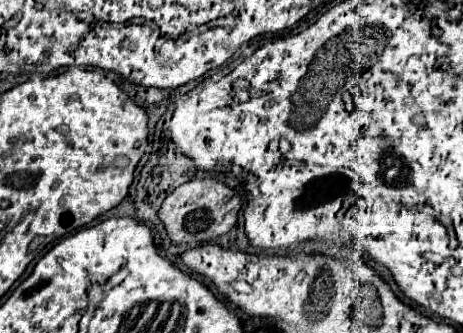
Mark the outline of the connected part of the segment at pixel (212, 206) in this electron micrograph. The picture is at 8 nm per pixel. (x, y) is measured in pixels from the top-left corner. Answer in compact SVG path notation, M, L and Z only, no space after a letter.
M195 178L181 184L165 198L159 210L159 218L163 220L165 230L173 242L201 244L227 234L237 222L241 204L243 204L241 196L227 184L219 182L217 178L203 178L203 180Z

